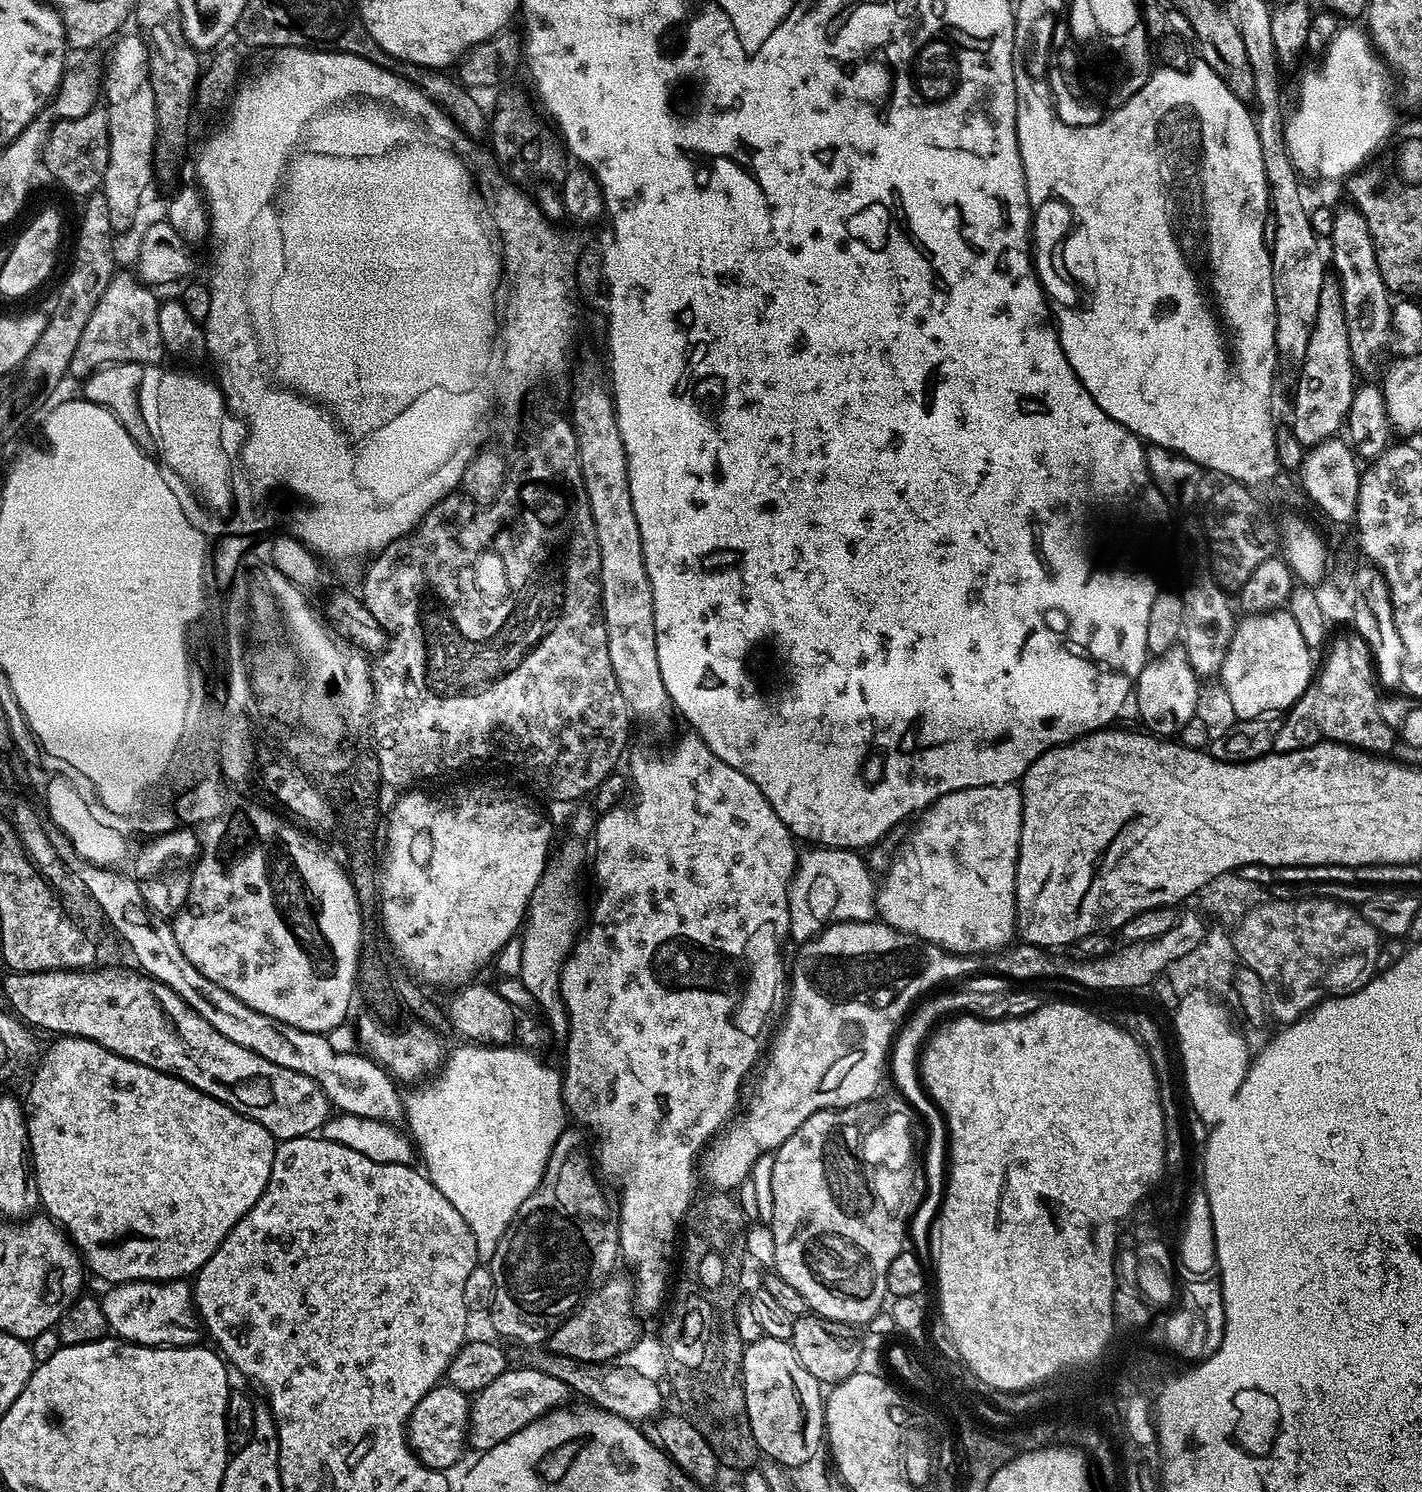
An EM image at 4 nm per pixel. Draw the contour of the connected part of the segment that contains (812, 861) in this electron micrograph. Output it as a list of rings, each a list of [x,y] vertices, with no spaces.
[[[812,846],[809,852],[801,851],[798,856],[798,867],[792,873],[792,880],[788,884],[788,930],[791,939],[803,942],[812,939],[821,929],[828,927],[836,907],[840,907],[841,921],[862,920],[871,921],[874,916],[874,880],[868,873],[868,868],[859,860],[855,851],[846,848],[825,848]]]

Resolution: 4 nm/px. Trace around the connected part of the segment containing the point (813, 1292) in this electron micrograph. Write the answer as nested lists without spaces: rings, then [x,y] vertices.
[[[826,1111],[806,1118],[771,1157],[773,1216],[770,1225],[776,1259],[774,1271],[805,1299],[815,1315],[840,1326],[864,1326],[885,1307],[886,1270],[890,1270],[890,1262],[900,1253],[900,1224],[896,1224],[896,1216],[884,1208],[886,1202],[868,1192],[868,1180],[860,1176],[860,1168],[856,1168],[856,1160],[852,1160],[852,1156],[856,1156],[852,1148],[856,1148],[856,1140],[860,1140],[856,1119],[835,1120],[832,1116],[835,1115],[831,1111]]]

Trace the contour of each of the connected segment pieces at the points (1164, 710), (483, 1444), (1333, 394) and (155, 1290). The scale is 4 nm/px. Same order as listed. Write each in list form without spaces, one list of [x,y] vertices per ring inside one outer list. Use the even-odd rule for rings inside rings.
[[[1173,646],[1164,652],[1155,653],[1145,664],[1136,679],[1134,704],[1140,707],[1140,716],[1152,724],[1156,734],[1176,734],[1180,727],[1197,715],[1196,703],[1200,700],[1200,684],[1192,663],[1188,661],[1188,651],[1183,646]]]
[[[509,1367],[500,1377],[475,1393],[471,1401],[466,1444],[473,1448],[473,1453],[489,1452],[494,1446],[498,1446],[498,1442],[506,1442],[506,1438],[518,1434],[518,1430],[557,1407],[563,1401],[560,1399],[569,1393],[569,1388],[558,1382],[558,1378],[550,1378],[550,1374],[542,1374],[542,1370],[515,1367]]]
[[[1325,275],[1318,295],[1317,312],[1307,331],[1308,345],[1294,385],[1296,421],[1291,422],[1290,429],[1301,445],[1311,446],[1322,444],[1337,433],[1335,431],[1342,426],[1342,421],[1347,417],[1354,393],[1354,361],[1350,350],[1339,276]]]
[[[130,1280],[127,1284],[117,1284],[109,1287],[108,1293],[102,1296],[102,1303],[104,1306],[104,1313],[106,1314],[106,1322],[109,1329],[119,1339],[127,1340],[133,1344],[142,1344],[145,1346],[192,1346],[197,1343],[196,1340],[196,1322],[198,1326],[198,1309],[194,1303],[194,1292],[191,1287],[187,1288],[187,1283],[184,1280]]]

